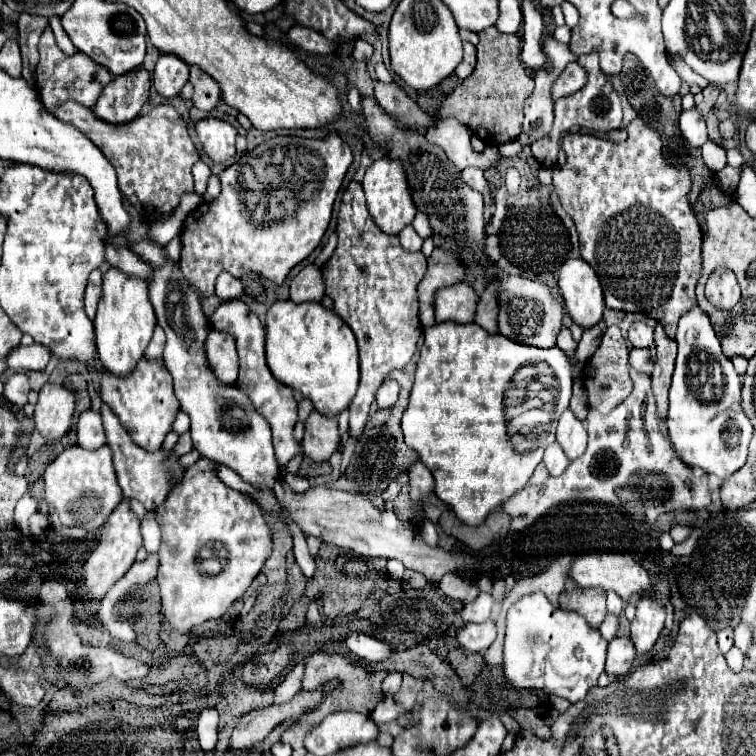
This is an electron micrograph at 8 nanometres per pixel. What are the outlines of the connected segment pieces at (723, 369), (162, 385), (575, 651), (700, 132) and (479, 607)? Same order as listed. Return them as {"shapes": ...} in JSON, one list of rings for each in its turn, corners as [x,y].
{"shapes":[[[[699,306],[681,316],[675,340],[679,344],[679,352],[669,388],[669,440],[687,466],[699,466],[707,474],[725,478],[745,464],[747,444],[753,432],[753,426],[745,420],[739,404],[739,374],[731,360],[721,352],[721,342],[707,314]]],[[[143,358],[131,376],[115,378],[105,372],[101,378],[101,400],[111,406],[119,416],[123,428],[131,434],[131,440],[143,450],[159,450],[165,434],[171,430],[173,418],[179,412],[179,402],[173,394],[173,378],[159,362]]],[[[537,592],[523,596],[507,612],[507,634],[503,652],[505,652],[505,678],[509,684],[513,684],[515,688],[537,688],[575,704],[585,698],[589,688],[597,686],[597,678],[605,666],[607,640],[599,634],[599,630],[591,628],[579,614],[551,606],[549,600],[541,592]]],[[[697,108],[693,110],[683,110],[681,118],[679,118],[679,130],[683,134],[683,138],[693,146],[693,148],[701,148],[707,142],[707,128],[705,128],[705,120],[701,116],[701,112]]],[[[483,592],[473,602],[465,604],[461,616],[465,622],[485,622],[491,616],[491,608],[493,608],[493,596]]]]}

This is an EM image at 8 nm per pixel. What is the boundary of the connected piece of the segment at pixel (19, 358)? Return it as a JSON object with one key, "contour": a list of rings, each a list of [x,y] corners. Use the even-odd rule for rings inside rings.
{"contour":[[[41,344],[17,346],[7,358],[9,370],[43,370],[51,358],[51,352]]]}

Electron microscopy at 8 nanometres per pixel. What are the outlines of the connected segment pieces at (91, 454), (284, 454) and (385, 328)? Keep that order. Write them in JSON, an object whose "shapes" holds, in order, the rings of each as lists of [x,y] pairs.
{"shapes":[[[[71,446],[63,450],[47,468],[43,474],[45,480],[45,500],[51,506],[53,512],[57,512],[59,520],[73,528],[81,526],[91,530],[91,520],[95,520],[95,528],[101,528],[107,520],[107,516],[115,510],[115,506],[121,502],[123,492],[119,490],[113,462],[111,462],[111,450],[107,446],[101,446],[97,450],[83,450],[79,446]]],[[[231,300],[231,302],[221,302],[217,310],[209,316],[209,326],[217,332],[225,332],[235,338],[237,354],[239,354],[239,378],[237,386],[251,398],[251,404],[263,418],[267,418],[271,430],[273,430],[273,444],[275,444],[275,456],[279,464],[287,464],[299,450],[299,442],[293,438],[293,426],[297,422],[297,402],[293,398],[293,390],[271,374],[267,362],[265,362],[265,326],[259,322],[257,314],[249,310],[249,306],[243,300]]],[[[351,182],[343,192],[339,218],[337,218],[337,234],[339,234],[339,242],[337,242],[335,254],[323,266],[321,274],[325,282],[325,294],[333,298],[335,314],[347,322],[347,326],[353,330],[359,344],[361,380],[359,380],[359,390],[349,406],[349,412],[351,412],[349,434],[361,436],[363,426],[367,422],[369,406],[375,400],[379,386],[383,384],[383,380],[389,376],[391,370],[405,368],[417,350],[417,340],[421,338],[421,332],[423,332],[421,322],[419,322],[417,284],[423,280],[423,274],[427,270],[427,258],[423,256],[423,252],[405,250],[395,234],[383,234],[383,230],[375,226],[375,220],[371,218],[365,204],[363,186],[359,182]]]]}

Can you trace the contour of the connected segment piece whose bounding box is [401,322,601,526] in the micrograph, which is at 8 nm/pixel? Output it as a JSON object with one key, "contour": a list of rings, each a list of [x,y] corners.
{"contour":[[[439,322],[425,330],[425,342],[423,342],[419,362],[417,362],[415,384],[411,390],[409,406],[403,412],[401,428],[405,434],[407,446],[411,446],[419,454],[421,462],[433,472],[435,494],[455,510],[459,520],[471,526],[483,524],[485,518],[495,508],[499,508],[509,496],[513,496],[527,484],[529,476],[533,474],[537,464],[543,460],[541,448],[521,454],[509,444],[507,424],[505,424],[504,397],[517,370],[525,364],[537,364],[537,362],[545,362],[547,366],[551,366],[559,380],[559,398],[555,402],[555,414],[561,414],[569,406],[573,368],[581,368],[583,362],[591,358],[591,354],[599,346],[599,338],[601,338],[601,324],[583,332],[583,338],[573,354],[573,360],[569,360],[569,354],[565,354],[557,346],[535,348],[535,346],[511,342],[509,338],[503,338],[503,334],[487,334],[475,322],[473,324]]]}

